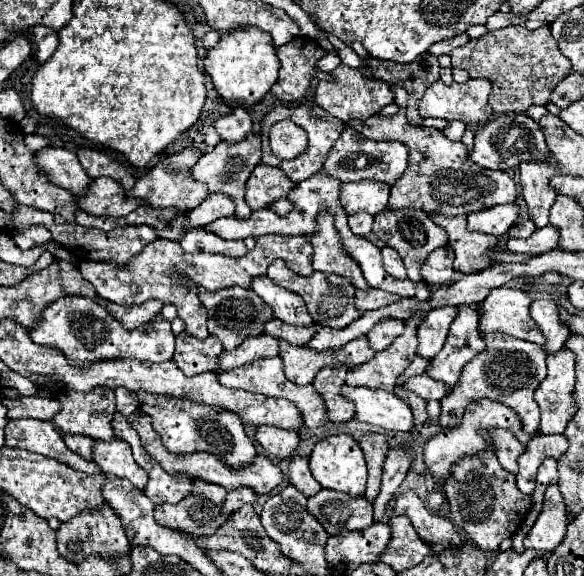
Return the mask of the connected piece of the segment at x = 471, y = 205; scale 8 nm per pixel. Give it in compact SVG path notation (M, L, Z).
M391 85L395 91L395 101L399 105L399 113L393 117L371 117L367 121L353 121L353 129L363 133L373 141L401 141L409 147L409 167L407 175L403 175L393 187L389 195L387 209L405 209L415 207L423 209L427 215L467 215L471 211L483 211L485 207L493 207L497 203L513 203L517 185L505 171L491 171L475 165L469 159L469 151L461 141L451 141L439 129L429 127L413 127L405 119L407 91L399 85Z

